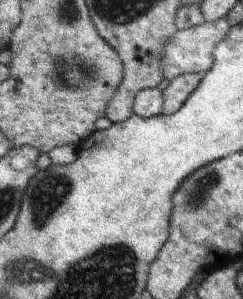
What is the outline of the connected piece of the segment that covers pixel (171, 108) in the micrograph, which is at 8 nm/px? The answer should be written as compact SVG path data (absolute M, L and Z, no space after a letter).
M187 73L172 78L167 88L162 90L164 103L163 115L175 114L187 100L187 97L199 86L206 73Z

